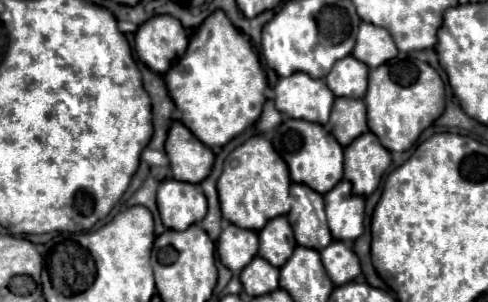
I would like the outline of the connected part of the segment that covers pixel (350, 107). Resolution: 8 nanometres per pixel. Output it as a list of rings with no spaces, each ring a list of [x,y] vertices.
[[[336,98],[328,128],[330,134],[334,134],[334,138],[338,138],[342,146],[348,146],[354,138],[358,138],[358,134],[364,134],[368,130],[364,100]]]

